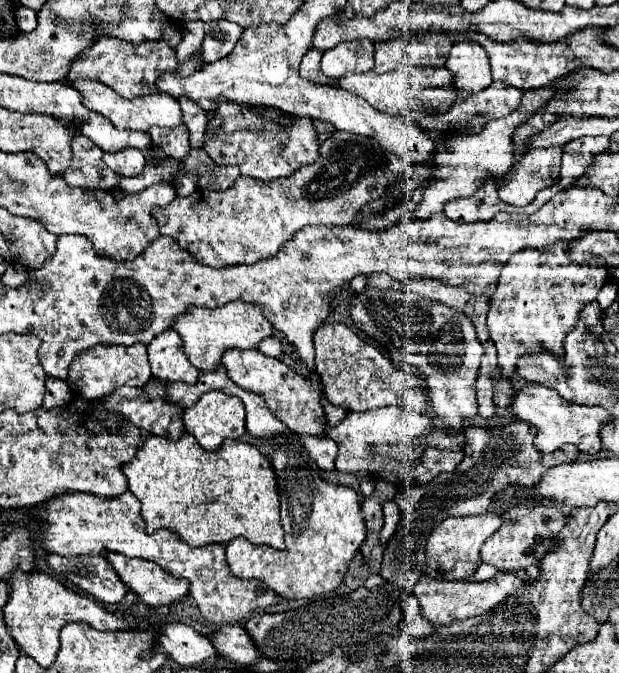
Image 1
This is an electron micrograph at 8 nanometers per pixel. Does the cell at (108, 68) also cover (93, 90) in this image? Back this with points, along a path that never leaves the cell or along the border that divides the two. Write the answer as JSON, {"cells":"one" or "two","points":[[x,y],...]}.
{"cells":"two","points":[[65,79],[69,81],[99,80],[102,84],[116,92],[116,94],[129,99],[136,96],[159,93]]}

